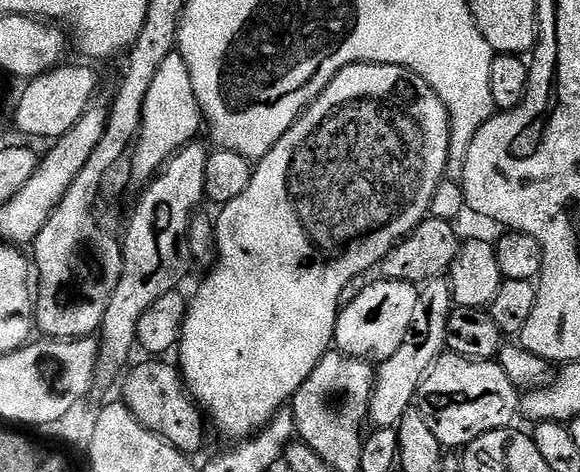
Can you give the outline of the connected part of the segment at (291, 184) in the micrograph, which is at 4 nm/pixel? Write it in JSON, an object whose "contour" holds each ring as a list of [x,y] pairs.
{"contour":[[[352,63],[333,77],[330,85],[326,85],[317,99],[296,118],[294,126],[272,146],[270,153],[260,158],[255,164],[246,193],[223,204],[219,208],[220,216],[215,216],[216,263],[205,274],[208,276],[201,281],[196,296],[188,299],[188,312],[184,324],[180,326],[178,368],[184,376],[189,396],[199,403],[211,426],[213,423],[232,441],[243,441],[255,435],[260,428],[268,426],[276,410],[285,406],[306,377],[314,373],[322,357],[329,354],[336,338],[336,317],[341,308],[342,285],[351,279],[367,276],[367,271],[371,267],[373,270],[390,249],[397,247],[419,223],[429,218],[431,199],[440,183],[446,179],[444,170],[450,164],[448,147],[451,143],[448,110],[442,105],[438,93],[434,93],[434,89],[430,89],[422,77],[392,63]]]}

